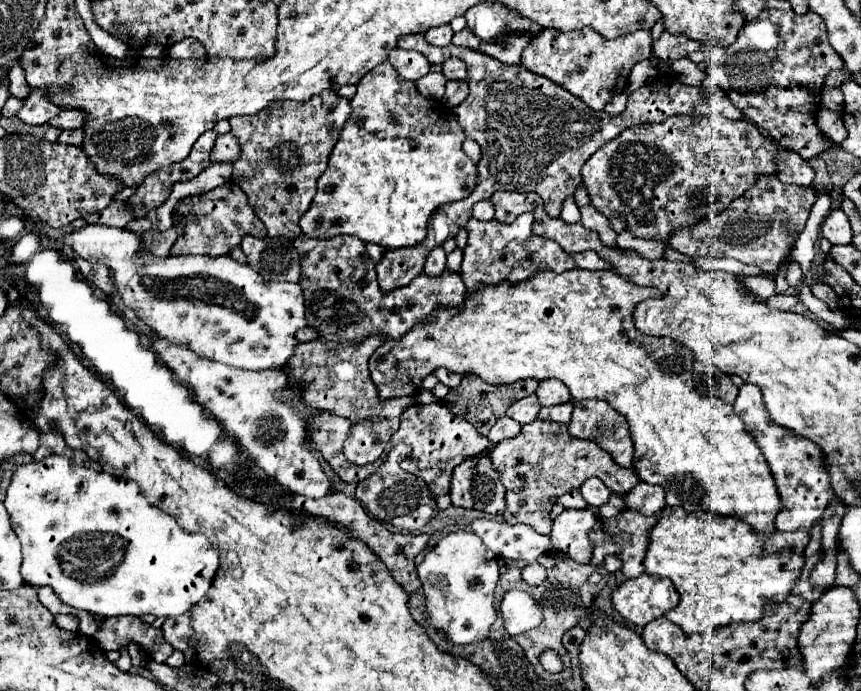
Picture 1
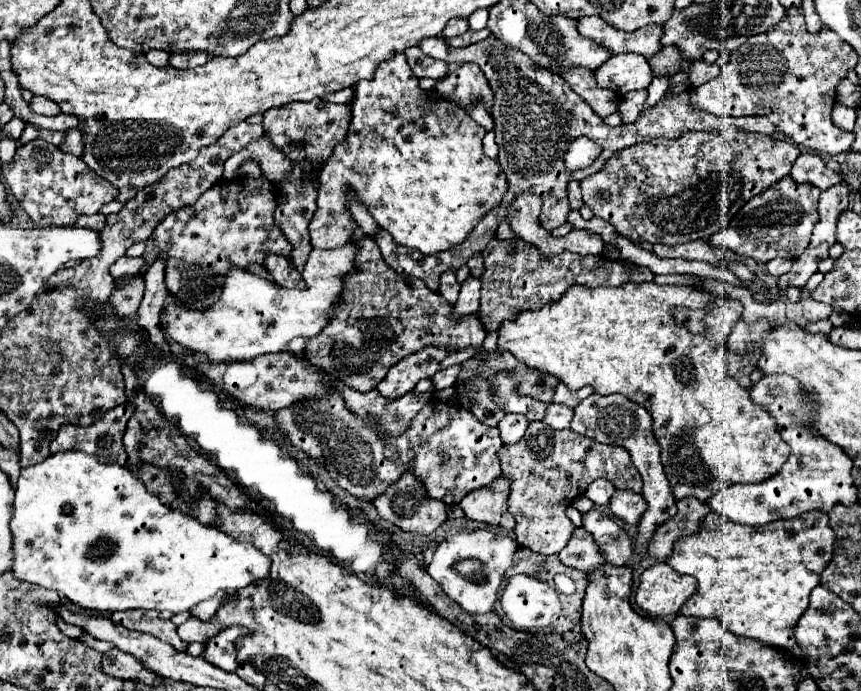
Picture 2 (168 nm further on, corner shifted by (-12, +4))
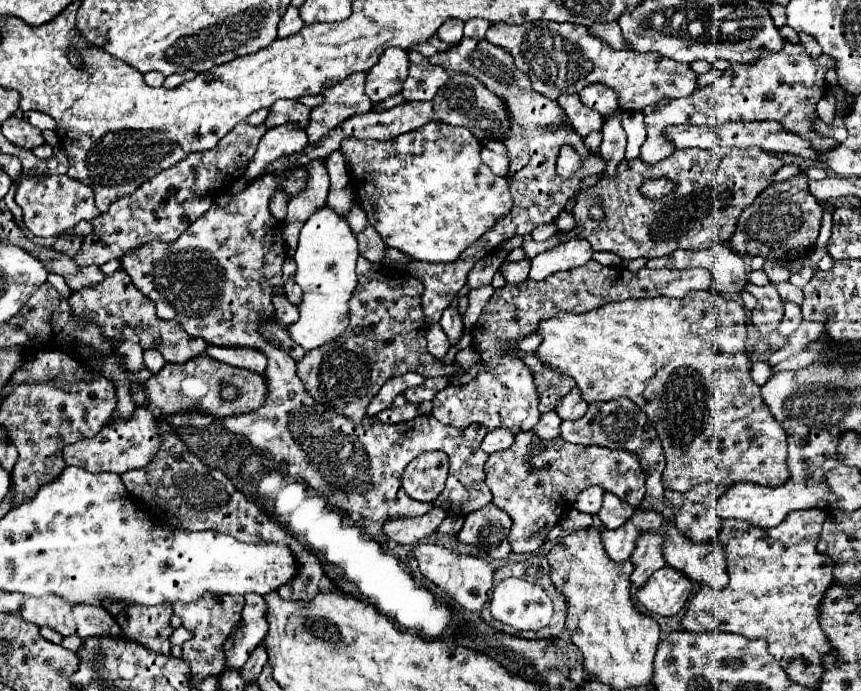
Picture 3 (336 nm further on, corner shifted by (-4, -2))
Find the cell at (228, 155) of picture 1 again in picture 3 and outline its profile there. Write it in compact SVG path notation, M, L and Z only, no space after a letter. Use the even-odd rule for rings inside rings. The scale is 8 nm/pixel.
M276 192L270 200L270 212L278 222L282 222L286 218L286 206L288 206L288 198L282 192L280 194Z

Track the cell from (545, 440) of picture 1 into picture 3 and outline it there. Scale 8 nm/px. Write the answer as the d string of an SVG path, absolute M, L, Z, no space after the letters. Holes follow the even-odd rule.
M518 432L508 450L490 454L486 462L486 484L494 494L494 504L512 518L510 544L514 552L534 552L544 544L546 534L566 514L576 496L588 486L600 486L620 500L640 506L644 500L644 470L636 454L602 446L576 446L562 438L540 440L534 432Z

